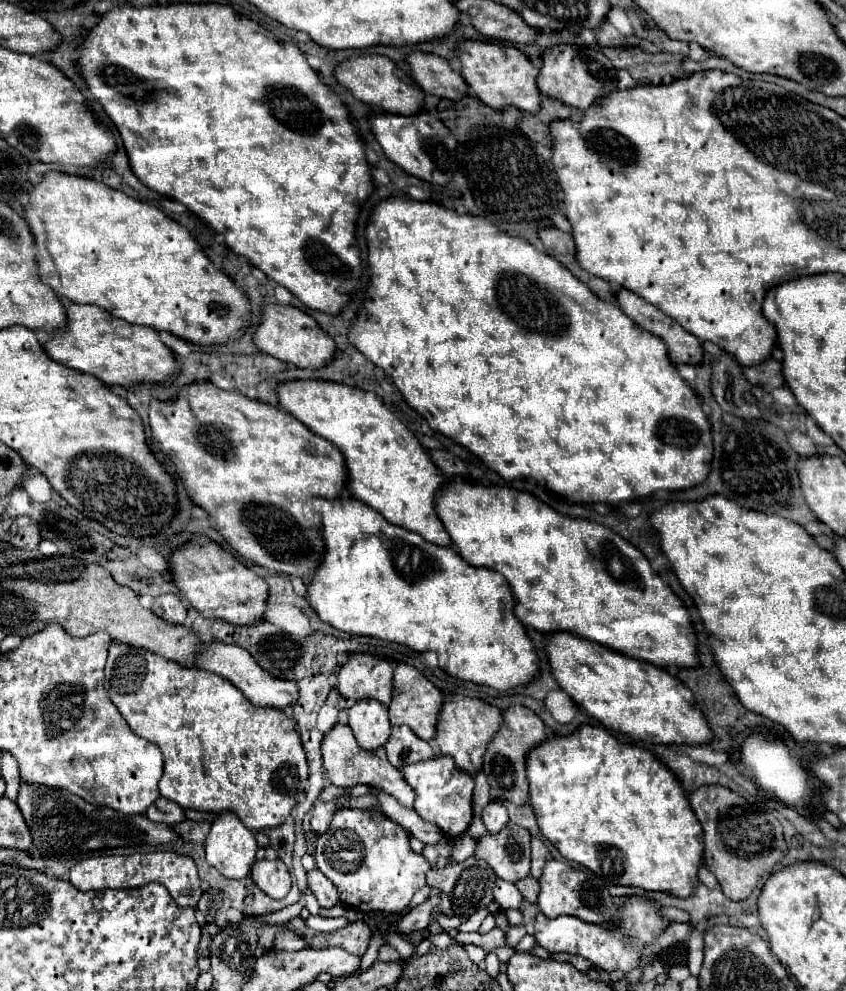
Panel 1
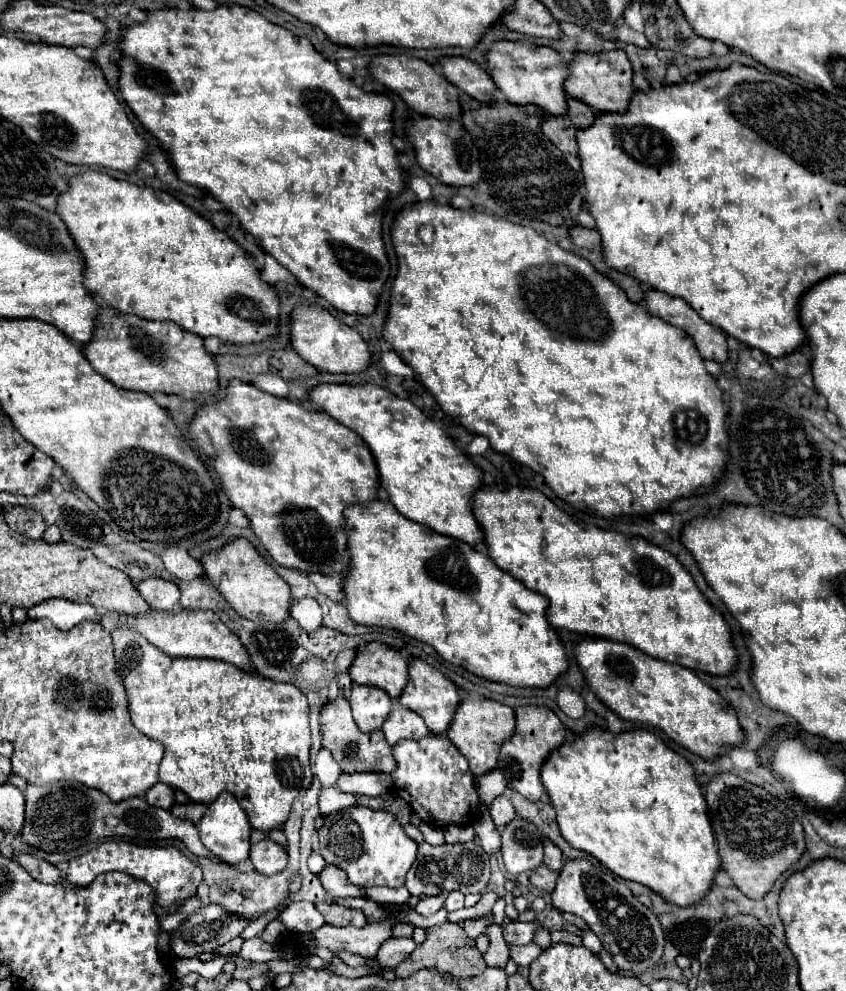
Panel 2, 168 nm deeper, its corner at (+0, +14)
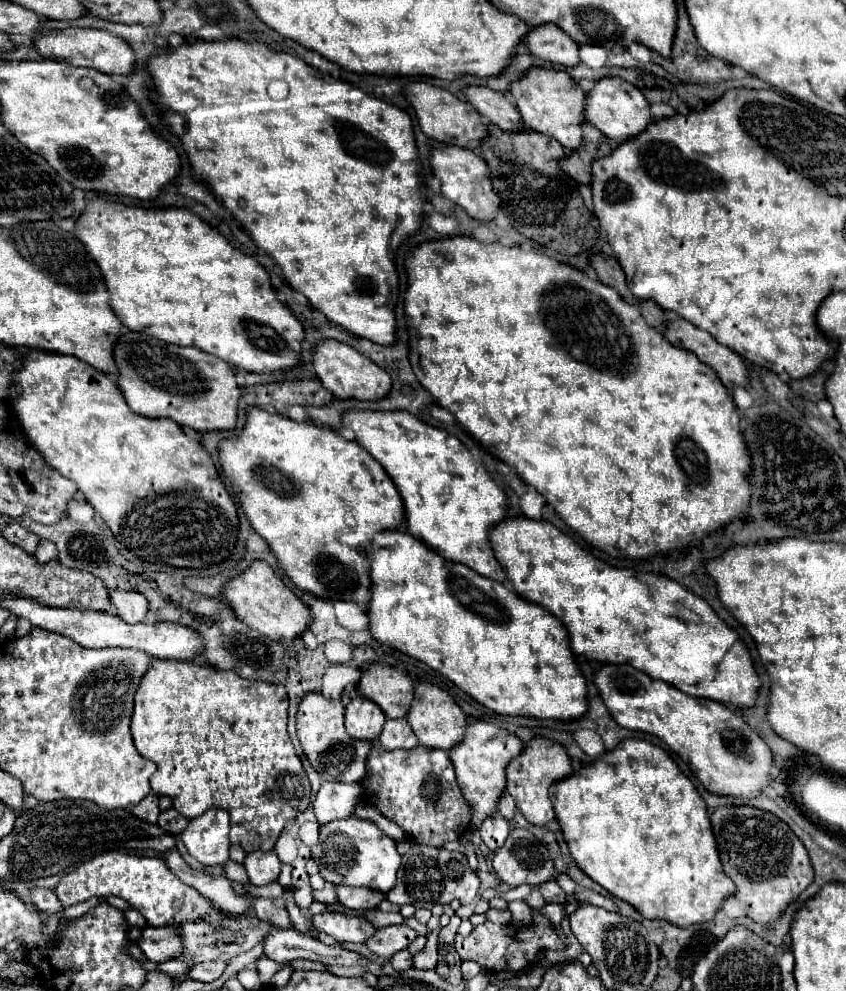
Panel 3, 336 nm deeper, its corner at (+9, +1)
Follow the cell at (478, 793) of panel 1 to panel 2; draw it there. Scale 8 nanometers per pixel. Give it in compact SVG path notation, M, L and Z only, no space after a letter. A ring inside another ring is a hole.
M490 770L482 776L476 778L476 790L478 790L478 796L480 796L480 802L484 806L490 806L492 800L500 794L504 794L504 790L508 788L504 776L500 770Z

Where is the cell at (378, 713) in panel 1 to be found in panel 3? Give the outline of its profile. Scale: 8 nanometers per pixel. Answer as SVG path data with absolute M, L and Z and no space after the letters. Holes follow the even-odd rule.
M355 697L345 707L345 729L355 739L377 739L385 719L387 717L379 709L379 705L365 697Z

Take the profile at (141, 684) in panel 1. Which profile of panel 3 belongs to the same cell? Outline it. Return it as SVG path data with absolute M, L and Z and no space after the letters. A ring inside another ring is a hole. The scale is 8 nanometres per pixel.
M155 659L137 689L131 719L131 733L139 755L157 765L151 789L157 795L171 797L173 807L187 819L199 817L207 809L225 809L231 815L233 843L239 843L245 853L271 851L285 823L305 811L311 797L309 779L287 735L287 705L289 697L283 685L249 681L235 671L193 661ZM247 809L253 809L253 819L245 817Z

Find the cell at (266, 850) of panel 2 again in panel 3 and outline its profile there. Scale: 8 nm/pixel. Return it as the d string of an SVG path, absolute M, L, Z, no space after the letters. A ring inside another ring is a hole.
M253 851L245 857L245 871L253 885L269 885L281 873L281 861L275 851Z

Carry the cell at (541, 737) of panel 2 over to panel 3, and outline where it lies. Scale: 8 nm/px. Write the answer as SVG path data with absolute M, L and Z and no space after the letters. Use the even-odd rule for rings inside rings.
M535 737L527 745L527 749L515 761L511 761L507 769L507 793L515 799L517 809L527 817L529 823L537 827L545 827L555 817L555 811L549 799L549 787L569 777L571 773L573 773L573 767L567 751L559 743L553 743L545 737Z

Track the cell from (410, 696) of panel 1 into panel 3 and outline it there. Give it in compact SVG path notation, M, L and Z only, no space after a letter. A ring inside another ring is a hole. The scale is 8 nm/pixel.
M419 683L415 689L415 701L413 707L407 715L409 725L413 727L413 733L417 735L419 743L431 749L453 749L455 745L459 745L465 737L465 727L467 727L467 715L463 713L463 709L455 703L455 699L439 689L437 685L429 685L429 683Z

